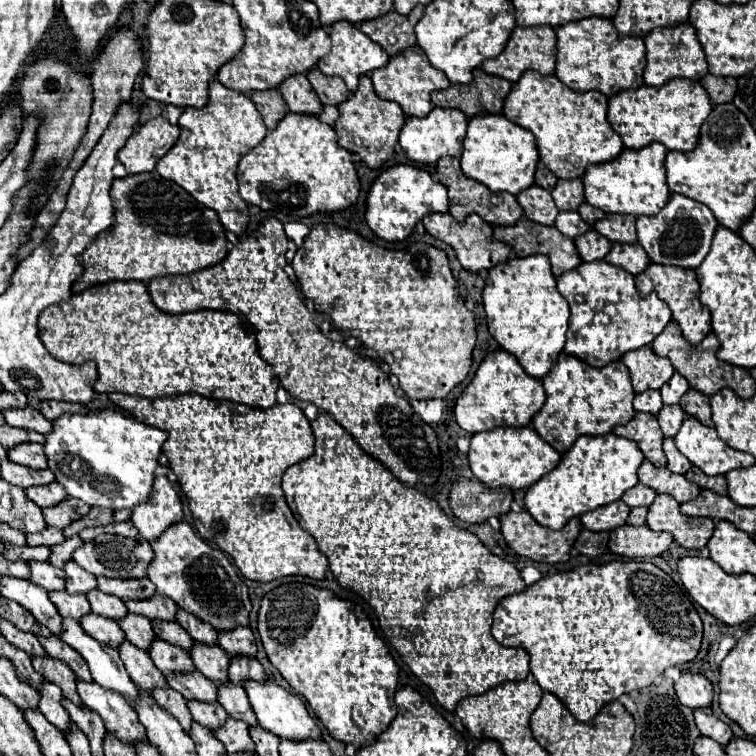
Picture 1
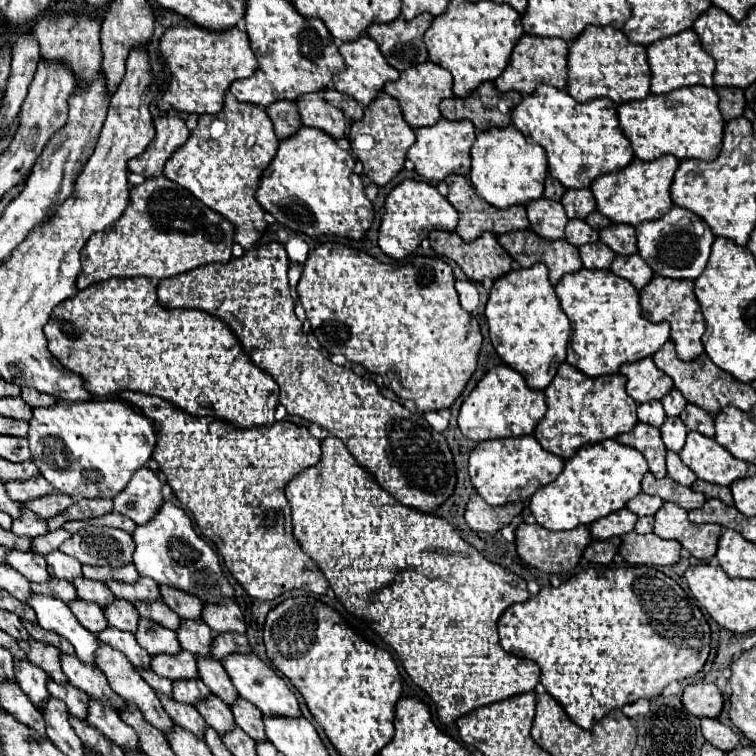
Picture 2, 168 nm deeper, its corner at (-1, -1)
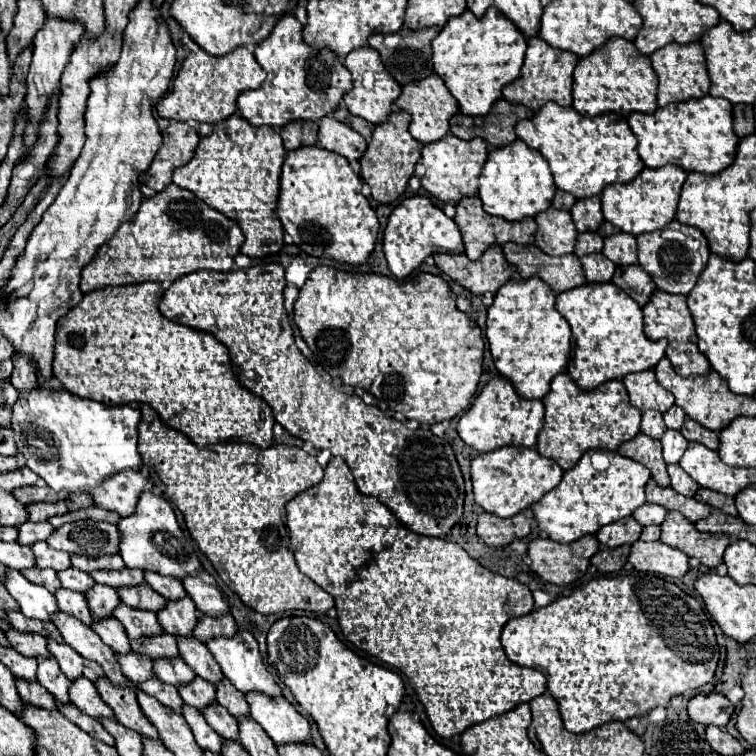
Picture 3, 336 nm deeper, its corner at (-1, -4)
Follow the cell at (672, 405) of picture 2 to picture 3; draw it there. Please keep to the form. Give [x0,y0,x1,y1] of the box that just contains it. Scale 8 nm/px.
[664,406,686,428]

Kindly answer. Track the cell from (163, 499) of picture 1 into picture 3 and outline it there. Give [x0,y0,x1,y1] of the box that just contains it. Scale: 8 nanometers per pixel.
[90,470,148,518]

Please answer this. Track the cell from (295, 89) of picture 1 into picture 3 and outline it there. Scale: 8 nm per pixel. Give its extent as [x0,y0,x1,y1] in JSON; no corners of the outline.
[318,116,366,160]

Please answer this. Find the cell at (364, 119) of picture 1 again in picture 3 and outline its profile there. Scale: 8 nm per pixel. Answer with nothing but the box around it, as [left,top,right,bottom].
[360,110,420,204]

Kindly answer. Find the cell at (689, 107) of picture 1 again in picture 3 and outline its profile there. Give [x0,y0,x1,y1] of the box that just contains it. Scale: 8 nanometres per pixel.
[628,96,738,174]

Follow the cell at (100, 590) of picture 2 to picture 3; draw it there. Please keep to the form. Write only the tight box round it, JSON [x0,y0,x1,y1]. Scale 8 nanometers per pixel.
[58,568,96,594]

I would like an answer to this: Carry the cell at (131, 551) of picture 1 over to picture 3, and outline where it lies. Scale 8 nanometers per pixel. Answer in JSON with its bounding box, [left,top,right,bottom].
[46,520,120,558]

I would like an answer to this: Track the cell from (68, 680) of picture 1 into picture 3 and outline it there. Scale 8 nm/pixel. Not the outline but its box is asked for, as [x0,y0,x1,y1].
[6,630,50,658]

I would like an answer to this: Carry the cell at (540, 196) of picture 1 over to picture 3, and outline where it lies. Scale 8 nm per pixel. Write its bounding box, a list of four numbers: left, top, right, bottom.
[536,208,576,256]

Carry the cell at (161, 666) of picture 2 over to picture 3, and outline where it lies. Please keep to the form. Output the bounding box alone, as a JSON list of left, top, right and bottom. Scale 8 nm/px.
[132,634,180,660]

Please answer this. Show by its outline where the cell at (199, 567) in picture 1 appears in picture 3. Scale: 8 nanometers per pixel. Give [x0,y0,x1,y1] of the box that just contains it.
[118,490,204,580]

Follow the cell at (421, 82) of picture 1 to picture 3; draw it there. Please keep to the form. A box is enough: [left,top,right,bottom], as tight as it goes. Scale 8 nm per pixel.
[394,74,458,142]

